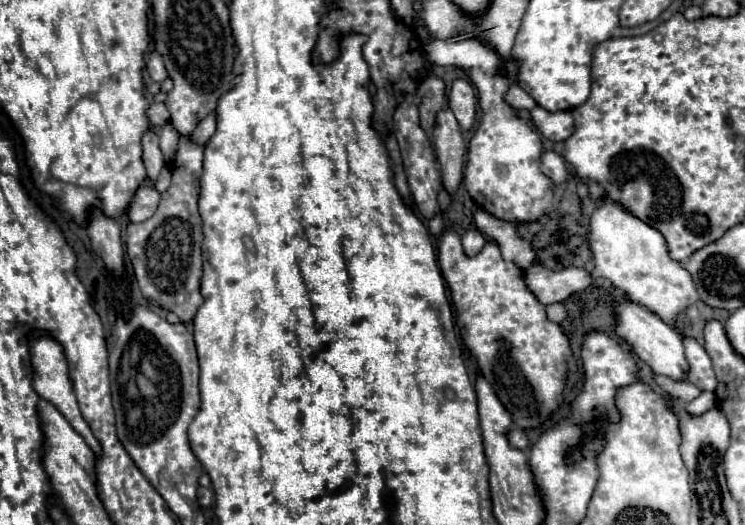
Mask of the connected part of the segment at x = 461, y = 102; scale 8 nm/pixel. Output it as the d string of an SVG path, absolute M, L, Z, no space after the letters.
M455 80L449 90L449 106L461 128L469 128L475 122L475 92L469 80Z

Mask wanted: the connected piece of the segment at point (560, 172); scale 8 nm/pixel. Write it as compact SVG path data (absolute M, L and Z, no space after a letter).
M547 150L541 156L541 170L547 178L551 178L557 184L563 184L567 180L567 168L565 168L565 160L563 156L559 156L553 150Z

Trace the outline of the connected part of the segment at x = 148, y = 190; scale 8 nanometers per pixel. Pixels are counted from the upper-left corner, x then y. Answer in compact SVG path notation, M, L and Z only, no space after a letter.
M141 186L133 194L133 200L127 208L129 222L143 222L155 214L159 206L159 192L153 186Z

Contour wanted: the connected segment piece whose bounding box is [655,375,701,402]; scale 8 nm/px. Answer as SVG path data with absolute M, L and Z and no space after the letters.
M655 375L655 381L670 396L678 398L683 402L693 400L701 393L697 387L686 380L674 381L666 376Z

